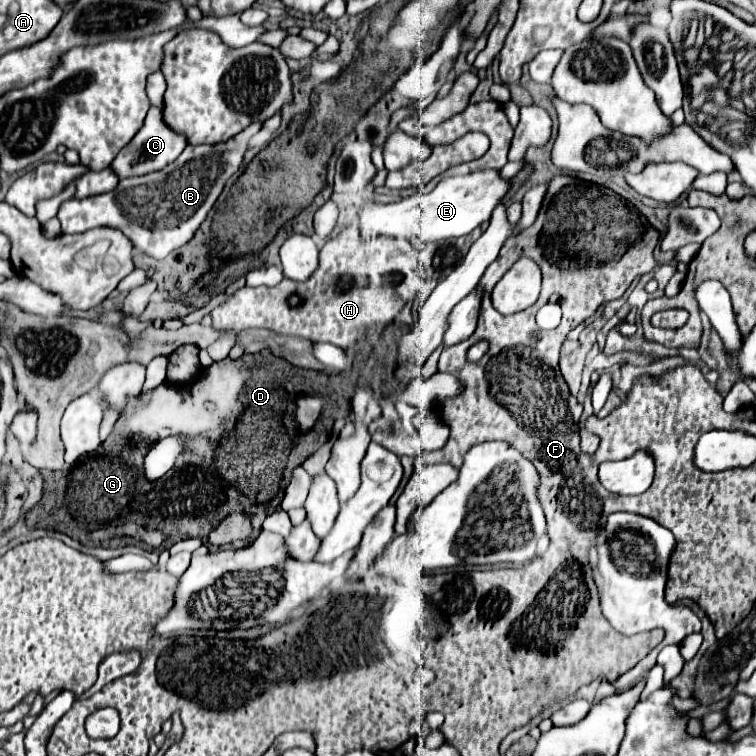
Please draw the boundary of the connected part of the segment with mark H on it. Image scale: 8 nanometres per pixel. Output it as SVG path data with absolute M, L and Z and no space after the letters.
M348 225L338 237L324 243L320 249L320 269L310 277L310 281L298 283L284 279L276 287L242 287L230 295L222 305L210 311L212 327L222 335L208 347L208 353L214 361L228 357L228 351L236 343L236 335L244 329L270 329L278 335L300 335L316 343L334 343L344 351L350 351L358 341L366 337L366 329L388 325L408 301L414 301L420 285L426 281L424 267L412 257L416 249L406 239L374 239L372 243L362 243L358 233Z

